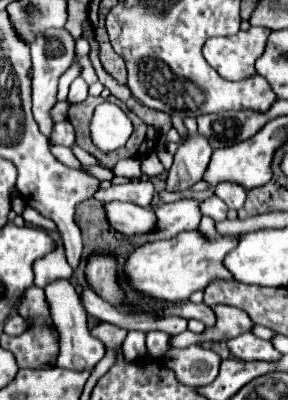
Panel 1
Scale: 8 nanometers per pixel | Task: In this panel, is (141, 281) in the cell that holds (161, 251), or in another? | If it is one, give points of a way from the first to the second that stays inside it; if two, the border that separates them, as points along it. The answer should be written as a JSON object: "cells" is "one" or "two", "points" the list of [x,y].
{"cells":"one","points":[[153,267]]}

